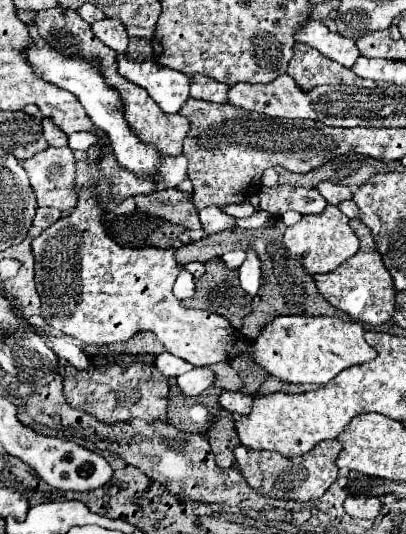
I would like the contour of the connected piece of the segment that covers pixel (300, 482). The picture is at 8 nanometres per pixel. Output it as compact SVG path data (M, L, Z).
M336 438L318 442L310 452L294 458L286 458L282 454L266 452L266 450L252 450L246 446L236 446L234 456L236 464L244 476L244 480L258 490L260 494L272 496L272 498L284 498L284 500L296 500L296 502L306 502L320 498L338 478L338 466L336 458L342 452L342 444Z

